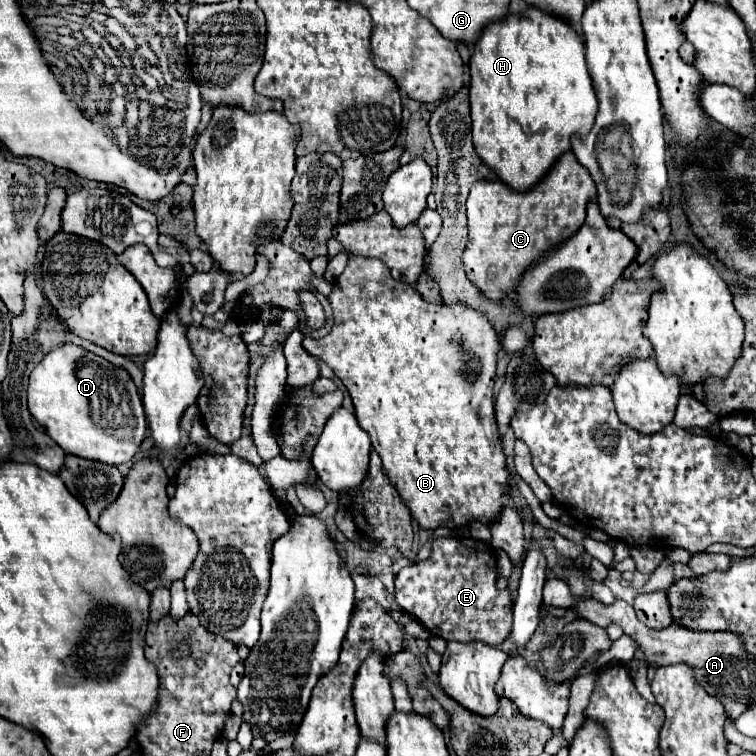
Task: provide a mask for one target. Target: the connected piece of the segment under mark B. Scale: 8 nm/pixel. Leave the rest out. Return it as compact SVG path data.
M350 257L348 259L348 265L346 265L344 273L338 277L336 287L330 293L328 301L330 301L332 311L334 311L332 333L322 337L322 339L306 337L302 341L302 345L310 355L328 363L334 369L336 377L346 385L346 389L352 397L352 403L354 403L354 413L358 417L358 423L370 435L374 451L380 453L380 457L382 457L384 473L386 473L388 481L396 487L396 491L400 493L404 505L410 509L412 519L422 529L468 527L472 521L492 525L498 519L500 511L504 509L502 497L508 493L510 473L506 469L506 457L504 457L504 451L500 445L500 435L498 435L496 417L494 417L494 377L496 377L496 353L500 349L500 343L498 343L496 331L492 329L488 319L482 313L468 309L466 305L432 305L432 303L424 301L418 295L418 291L412 289L412 285L402 283L402 281L394 281L388 267L382 261L368 259L368 257Z

